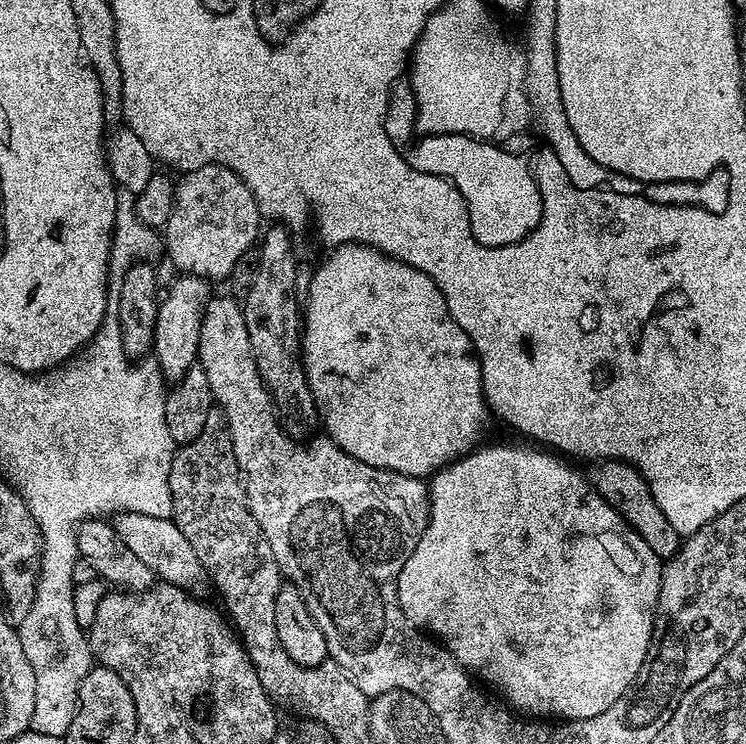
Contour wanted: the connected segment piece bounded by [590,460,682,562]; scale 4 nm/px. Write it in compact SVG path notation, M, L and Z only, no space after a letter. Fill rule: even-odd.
M606 460L597 463L593 468L596 469L593 470L592 476L590 472L590 483L597 494L611 504L612 509L640 535L642 542L646 542L646 546L654 550L654 554L661 562L674 558L682 543L682 537L678 534L678 530L674 530L674 526L670 526L670 522L666 522L666 514L658 510L658 504L654 502L648 484L640 475L640 469L625 464L623 460Z

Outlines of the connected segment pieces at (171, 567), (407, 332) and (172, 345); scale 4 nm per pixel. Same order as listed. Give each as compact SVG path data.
M123 511L115 517L114 527L117 534L125 540L126 546L130 546L132 553L136 557L142 558L142 562L146 562L146 566L157 581L173 584L175 588L192 590L192 587L200 579L205 579L204 565L201 564L198 554L194 554L194 546L190 546L190 542L186 542L186 534L182 534L182 530L178 530L175 520L171 518L150 518L150 514Z
M342 244L333 247L329 252L332 253L324 261L315 265L312 288L306 303L308 313L305 311L302 316L304 373L312 396L316 399L316 410L322 421L323 431L328 439L334 441L346 454L358 458L358 462L366 462L366 466L385 468L403 476L431 477L481 443L480 435L484 432L484 423L487 422L488 416L490 417L490 409L484 401L482 370L476 350L466 330L462 330L462 326L458 326L458 322L454 322L454 318L449 314L442 290L438 290L436 283L426 274L422 274L422 270L390 257L368 244Z
M177 275L177 280L168 288L168 297L159 301L156 309L156 325L152 339L151 355L154 363L160 368L165 381L181 380L186 370L195 367L200 354L200 331L204 306L210 299L209 281L203 276Z

